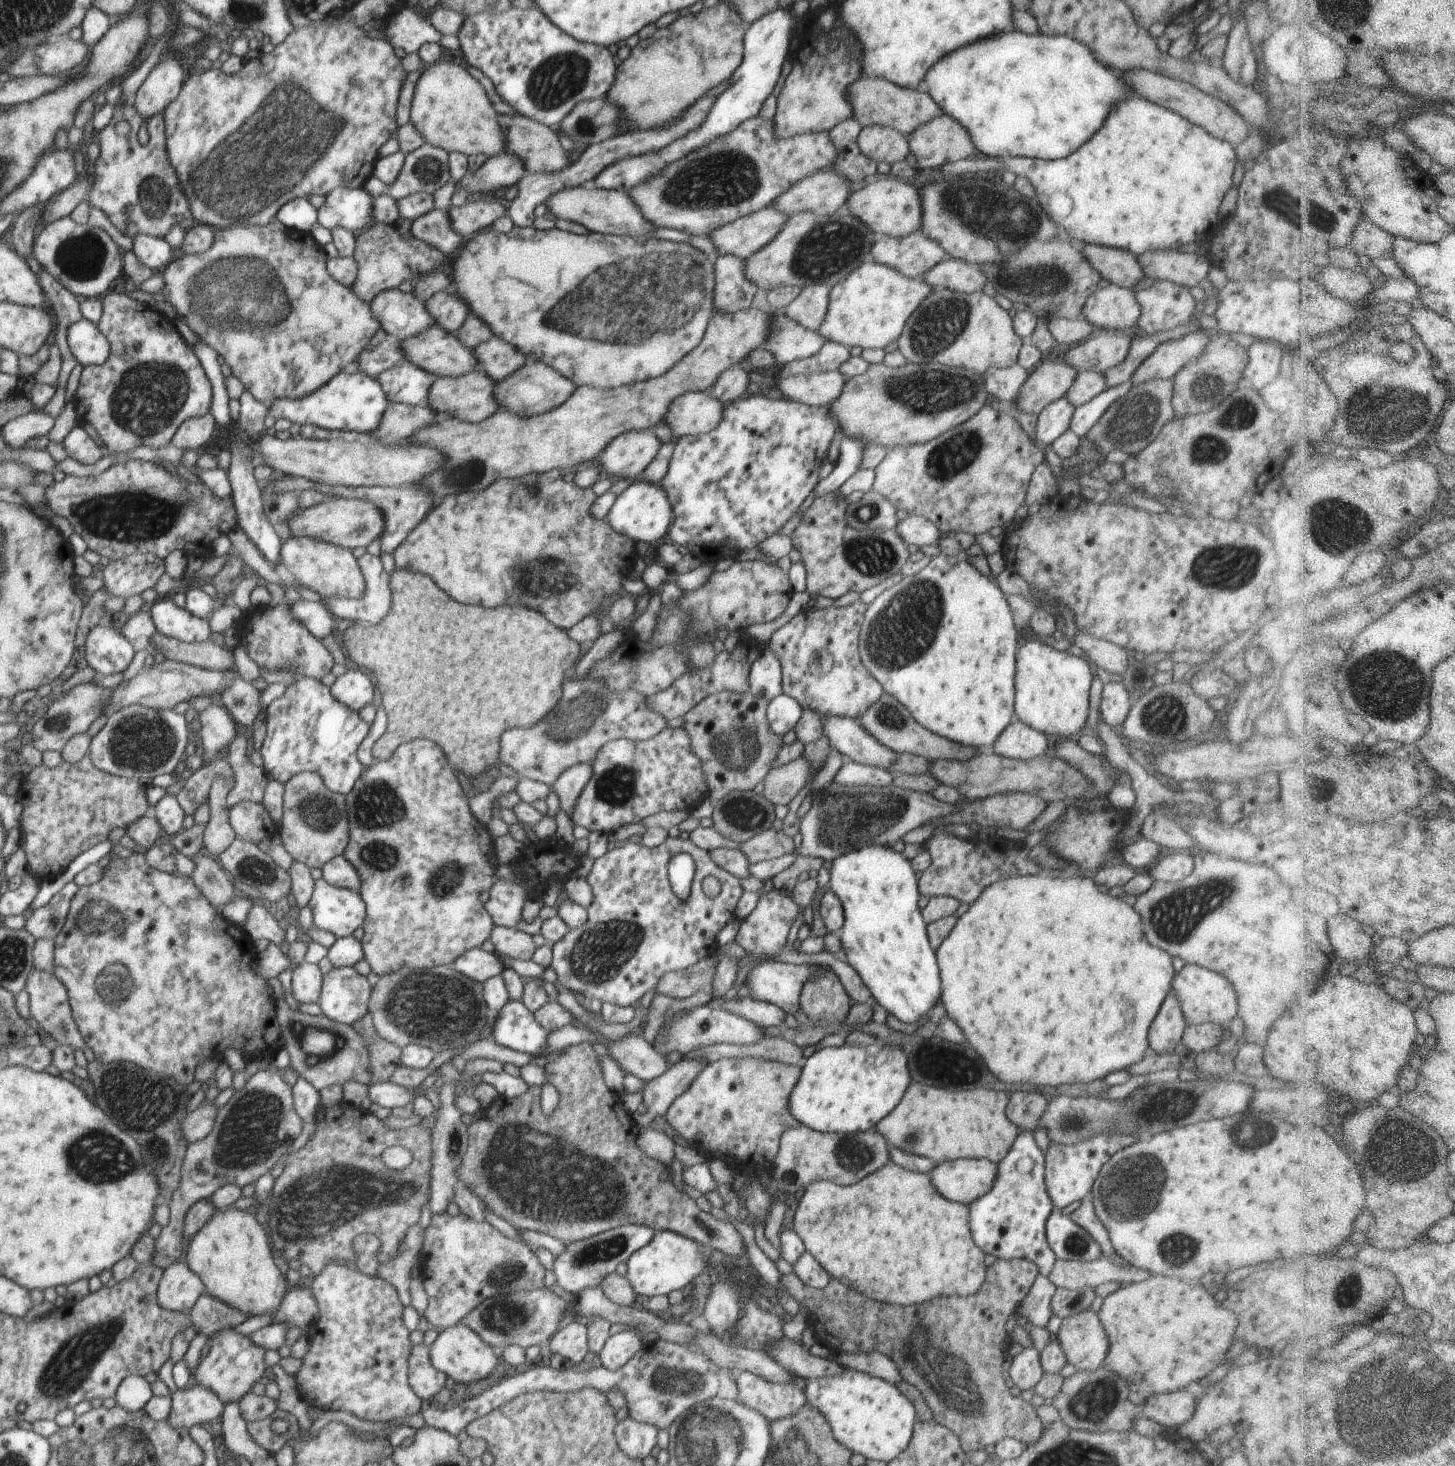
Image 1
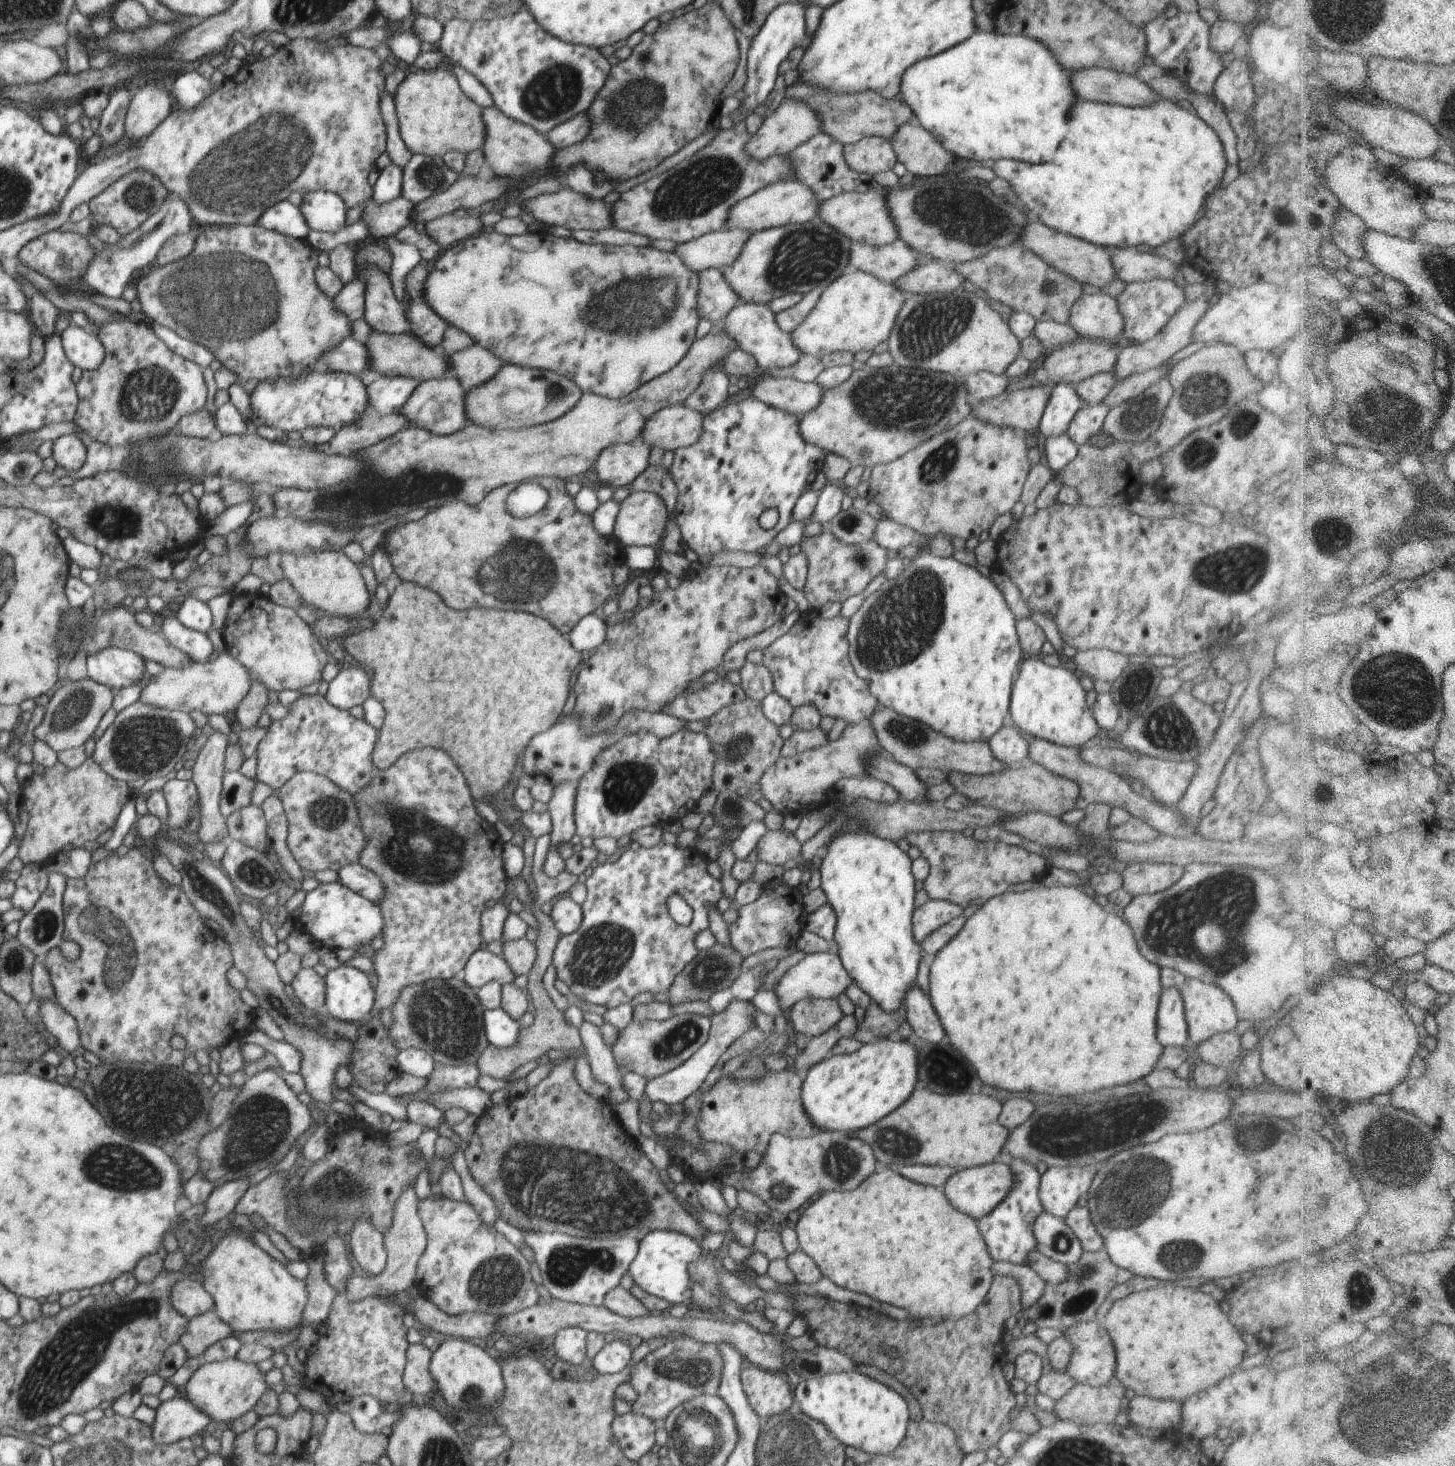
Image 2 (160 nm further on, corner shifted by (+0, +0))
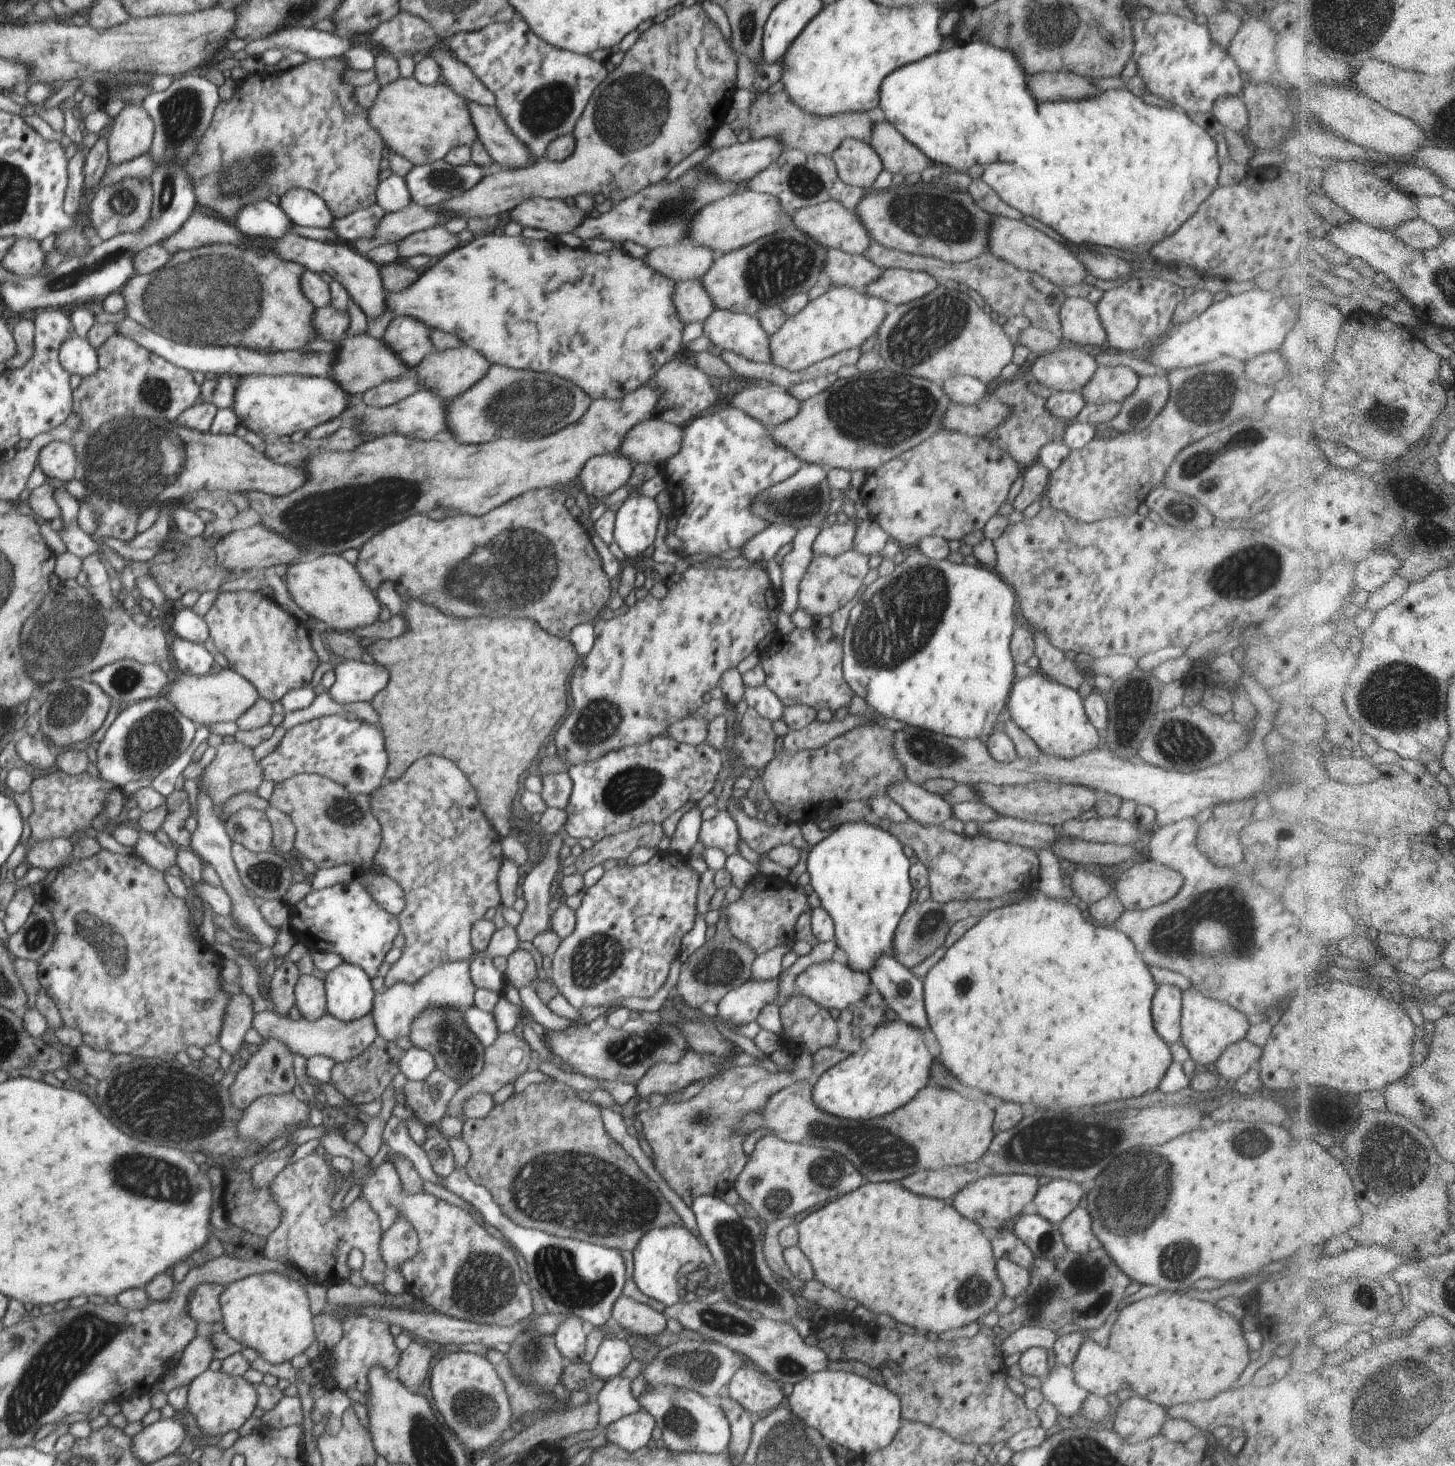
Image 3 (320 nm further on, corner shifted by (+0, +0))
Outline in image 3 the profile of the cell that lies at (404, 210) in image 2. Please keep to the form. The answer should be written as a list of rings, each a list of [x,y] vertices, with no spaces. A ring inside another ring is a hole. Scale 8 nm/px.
[[[378,204],[350,213],[341,219],[334,219],[329,227],[336,232],[336,241],[352,242],[359,238],[372,238],[378,223],[385,215],[385,210]]]

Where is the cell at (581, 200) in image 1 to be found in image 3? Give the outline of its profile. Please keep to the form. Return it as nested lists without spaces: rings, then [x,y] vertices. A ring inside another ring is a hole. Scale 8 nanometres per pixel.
[[[536,197],[522,201],[504,219],[514,220],[526,228],[538,228],[557,237],[563,232],[573,230],[584,220],[584,211],[576,205],[569,206],[562,199]]]

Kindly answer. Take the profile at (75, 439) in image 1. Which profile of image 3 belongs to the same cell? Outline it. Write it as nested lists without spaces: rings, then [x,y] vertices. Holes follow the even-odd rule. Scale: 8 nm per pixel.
[[[53,441],[39,453],[38,464],[47,478],[58,478],[67,483],[80,474],[76,453],[68,443]]]

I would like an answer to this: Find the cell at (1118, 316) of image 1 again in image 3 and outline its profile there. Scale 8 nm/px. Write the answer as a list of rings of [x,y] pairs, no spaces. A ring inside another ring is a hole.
[[[1066,298],[1059,308],[1059,321],[1062,339],[1080,346],[1105,346],[1105,328],[1097,308],[1087,298]]]

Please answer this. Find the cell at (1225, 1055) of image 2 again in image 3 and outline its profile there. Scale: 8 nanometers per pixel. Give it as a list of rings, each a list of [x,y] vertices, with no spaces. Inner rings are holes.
[[[1246,1040],[1235,1042],[1224,1049],[1224,1052],[1220,1055],[1220,1058],[1216,1062],[1215,1067],[1222,1076],[1223,1081],[1233,1083],[1243,1074],[1246,1074],[1254,1063],[1259,1062],[1262,1051],[1263,1049],[1261,1047],[1252,1044],[1252,1042],[1248,1042]]]

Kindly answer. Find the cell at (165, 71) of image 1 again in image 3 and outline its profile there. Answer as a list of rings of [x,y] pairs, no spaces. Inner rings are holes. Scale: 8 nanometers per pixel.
[[[128,105],[107,129],[109,166],[125,163],[149,152],[154,123],[142,105]]]

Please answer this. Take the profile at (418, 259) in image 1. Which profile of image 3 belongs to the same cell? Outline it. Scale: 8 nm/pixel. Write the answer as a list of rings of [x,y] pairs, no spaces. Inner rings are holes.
[[[332,307],[316,309],[313,312],[313,329],[315,340],[320,338],[323,341],[336,343],[345,337],[349,325],[348,312],[339,311]]]

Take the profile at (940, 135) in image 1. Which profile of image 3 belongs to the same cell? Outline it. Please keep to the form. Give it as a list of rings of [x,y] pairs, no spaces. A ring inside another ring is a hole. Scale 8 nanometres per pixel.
[[[888,121],[873,124],[868,144],[875,149],[890,174],[920,174],[932,164],[924,153],[907,141]]]

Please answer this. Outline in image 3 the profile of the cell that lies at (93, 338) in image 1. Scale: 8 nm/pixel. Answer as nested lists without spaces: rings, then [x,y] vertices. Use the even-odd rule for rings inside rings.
[[[73,330],[61,344],[59,372],[68,376],[79,374],[81,377],[89,377],[96,374],[98,367],[97,350],[85,337],[81,337]]]

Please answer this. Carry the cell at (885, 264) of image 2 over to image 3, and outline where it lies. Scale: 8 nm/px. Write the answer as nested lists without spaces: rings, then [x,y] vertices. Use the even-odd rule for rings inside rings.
[[[830,249],[823,262],[823,271],[826,272],[833,287],[850,287],[860,292],[874,282],[883,271],[862,255],[846,254],[845,252]]]

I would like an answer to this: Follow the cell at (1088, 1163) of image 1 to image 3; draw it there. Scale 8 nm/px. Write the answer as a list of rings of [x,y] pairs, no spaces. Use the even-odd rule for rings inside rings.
[[[1054,1178],[1049,1184],[1040,1186],[1031,1208],[1042,1218],[1058,1226],[1062,1219],[1078,1207],[1084,1191],[1079,1184]]]

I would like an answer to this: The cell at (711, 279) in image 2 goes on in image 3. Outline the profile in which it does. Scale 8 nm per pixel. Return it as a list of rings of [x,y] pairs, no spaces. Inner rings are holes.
[[[700,280],[675,282],[673,304],[678,318],[685,325],[691,322],[703,323],[704,319],[716,309]]]

